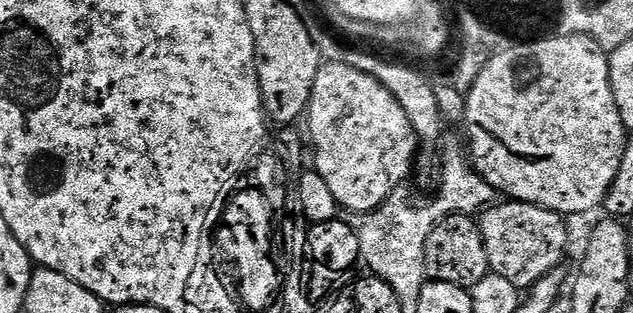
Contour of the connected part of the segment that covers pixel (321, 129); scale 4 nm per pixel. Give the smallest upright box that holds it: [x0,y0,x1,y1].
[308,61,418,213]

